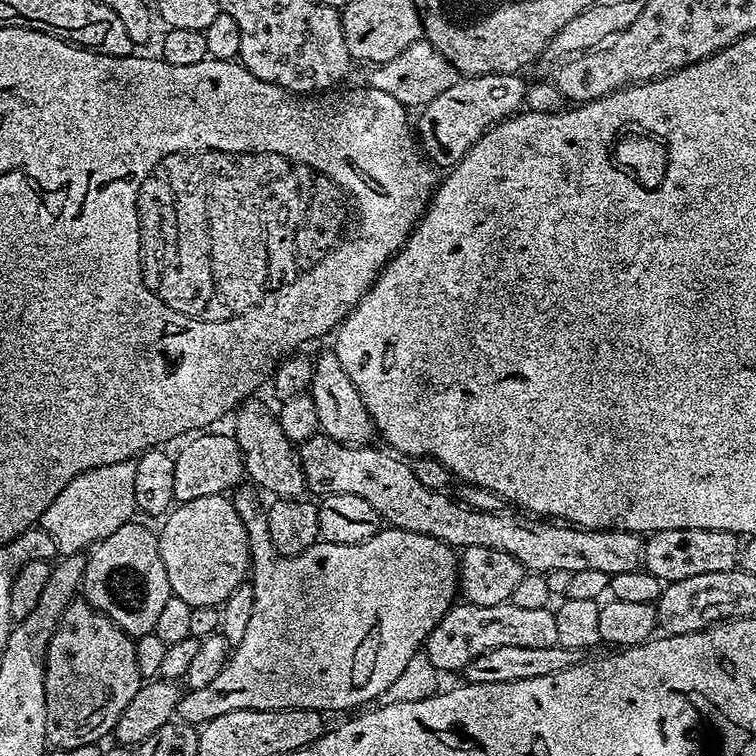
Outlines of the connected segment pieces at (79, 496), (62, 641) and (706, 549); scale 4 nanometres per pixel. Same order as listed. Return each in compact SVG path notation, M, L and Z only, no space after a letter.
M136 460L110 462L106 466L98 466L78 474L50 502L47 510L40 515L39 527L65 553L83 549L83 544L91 545L104 537L114 534L118 526L129 523L132 514L137 511L134 492L134 474Z
M91 610L83 611L73 611L56 629L48 647L48 657L44 659L46 734L52 748L73 748L100 742L107 732L109 735L115 729L122 710L126 710L142 680L136 665L136 645L133 637L126 635L103 616Z
M689 526L686 530L662 530L653 532L644 540L642 553L643 571L654 574L661 582L682 578L695 578L698 574L710 574L735 567L738 536L735 532L702 530Z

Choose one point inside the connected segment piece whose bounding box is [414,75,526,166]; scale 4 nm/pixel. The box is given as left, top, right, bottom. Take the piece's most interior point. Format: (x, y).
(448, 125)

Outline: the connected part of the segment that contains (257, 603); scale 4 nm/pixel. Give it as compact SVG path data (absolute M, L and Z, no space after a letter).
M252 486L244 487L237 487L231 493L230 499L234 510L238 512L238 518L242 518L242 526L246 530L246 538L248 539L250 583L254 590L254 608L250 610L250 622L246 625L245 633L231 649L228 663L224 665L224 668L218 674L214 685L214 693L216 692L217 698L224 700L224 704L222 704L223 711L270 710L271 712L277 712L287 708L312 708L315 712L321 714L329 714L328 712L348 714L353 710L363 709L365 706L379 701L384 695L386 686L390 686L398 679L398 674L402 674L406 662L410 662L410 658L414 658L414 654L421 651L424 641L428 639L430 630L441 620L444 613L452 607L454 597L458 592L456 582L457 553L449 544L443 544L440 540L430 538L426 534L414 534L410 530L384 526L381 527L374 538L370 538L366 542L335 544L329 540L320 540L297 553L296 556L282 556L270 538L268 514L262 504L260 508L260 500L256 497L257 489Z

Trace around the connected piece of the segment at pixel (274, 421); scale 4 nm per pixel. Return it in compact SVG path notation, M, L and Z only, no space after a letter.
M251 396L239 401L238 407L235 409L236 417L233 418L232 429L230 429L232 439L244 453L247 479L261 489L264 487L266 491L274 492L272 494L280 498L303 497L306 492L304 472L293 457L292 460L288 457L291 452L293 455L294 446L291 441L288 441L282 430L279 415L266 401Z

